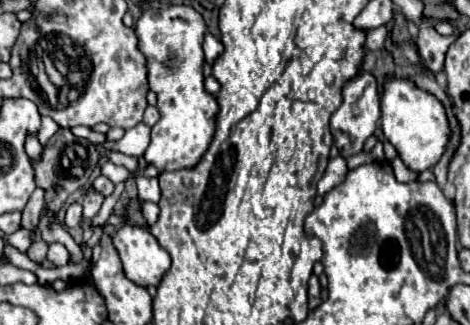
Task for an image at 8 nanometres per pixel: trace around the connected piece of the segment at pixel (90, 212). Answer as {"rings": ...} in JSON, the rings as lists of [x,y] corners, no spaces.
{"rings":[[[89,189],[89,193],[85,195],[85,201],[83,201],[83,219],[93,219],[97,215],[97,211],[101,209],[103,199],[105,197],[101,193],[95,193],[95,189]]]}

